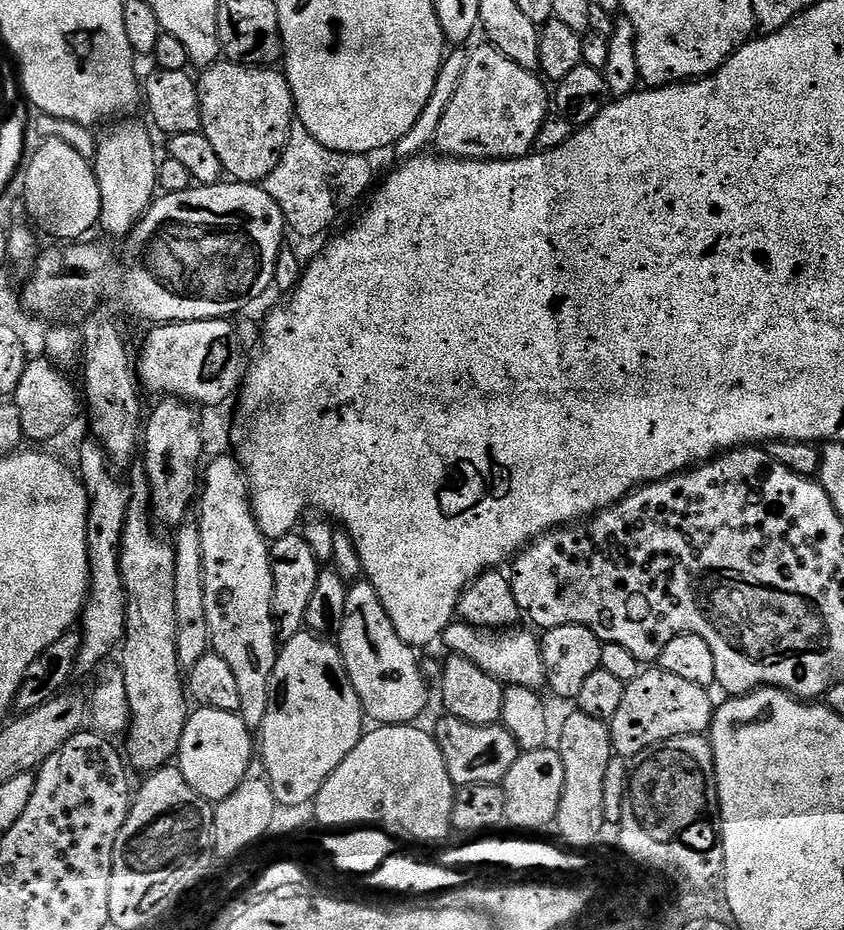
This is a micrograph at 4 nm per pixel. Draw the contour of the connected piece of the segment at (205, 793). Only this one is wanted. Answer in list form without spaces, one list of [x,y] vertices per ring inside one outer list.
[[[197,707],[191,713],[182,730],[182,742],[178,753],[178,767],[181,774],[190,782],[190,786],[204,800],[219,802],[225,800],[246,778],[248,767],[254,763],[254,732],[237,713],[226,710],[210,710]]]

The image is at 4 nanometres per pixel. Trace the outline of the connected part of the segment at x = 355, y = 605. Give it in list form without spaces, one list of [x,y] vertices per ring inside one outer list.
[[[356,582],[349,587],[346,598],[346,614],[342,614],[342,626],[338,633],[340,657],[344,663],[346,674],[358,694],[364,707],[364,715],[377,725],[411,724],[419,721],[419,716],[428,708],[428,684],[422,671],[422,660],[419,660],[417,649],[411,648],[402,638],[398,638],[398,630],[394,630],[394,622],[386,614],[382,602],[378,598],[378,590],[367,582]]]

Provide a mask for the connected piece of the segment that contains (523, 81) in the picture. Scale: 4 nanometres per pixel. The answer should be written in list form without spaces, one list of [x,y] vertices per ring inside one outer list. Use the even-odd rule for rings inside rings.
[[[481,42],[476,49],[468,52],[466,70],[458,82],[458,88],[454,90],[454,98],[450,98],[446,106],[446,114],[442,114],[442,122],[438,122],[438,134],[434,141],[435,151],[446,156],[454,156],[457,160],[513,160],[519,156],[529,155],[536,148],[539,127],[550,114],[550,92],[544,87],[545,81],[536,72],[527,72],[525,68],[518,66],[518,62],[510,62],[510,58],[506,58],[506,54],[502,54],[502,50],[498,50],[493,44]]]

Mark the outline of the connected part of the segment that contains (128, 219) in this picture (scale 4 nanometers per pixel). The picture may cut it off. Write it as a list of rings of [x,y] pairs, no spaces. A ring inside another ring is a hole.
[[[136,118],[117,119],[109,127],[113,128],[101,138],[100,145],[96,148],[96,158],[94,157],[94,169],[101,194],[99,227],[120,238],[127,237],[136,227],[158,192],[158,155],[156,156],[156,148],[152,145],[153,133],[132,119]]]

